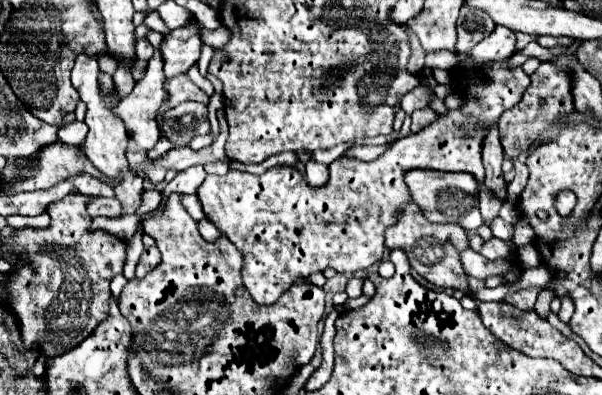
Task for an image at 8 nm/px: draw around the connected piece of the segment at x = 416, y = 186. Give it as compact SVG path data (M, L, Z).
M412 170L406 174L406 184L412 192L412 200L422 208L430 222L460 224L462 226L462 200L470 198L478 202L478 180L468 172L438 172L438 170Z

